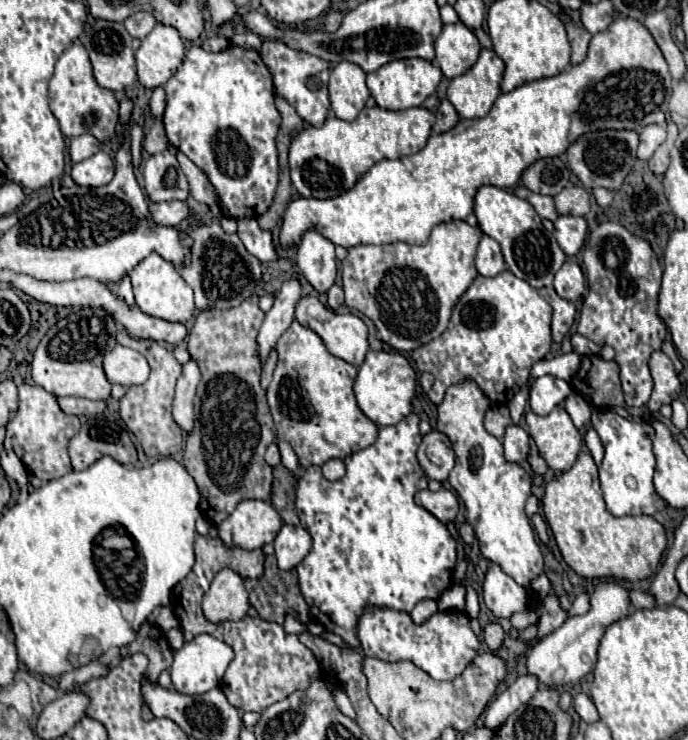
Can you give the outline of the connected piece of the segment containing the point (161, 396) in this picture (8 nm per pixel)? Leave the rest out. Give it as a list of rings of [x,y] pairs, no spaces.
[[[125,329],[117,331],[117,343],[133,347],[151,365],[149,379],[143,385],[129,387],[127,393],[121,397],[121,403],[119,403],[121,419],[133,431],[133,435],[141,443],[141,447],[143,447],[147,457],[173,457],[183,447],[183,431],[179,429],[179,425],[171,417],[171,403],[173,403],[173,393],[175,393],[175,381],[181,375],[181,365],[173,357],[173,353],[167,351],[165,347],[161,347],[157,341],[133,339],[131,335],[127,335]]]

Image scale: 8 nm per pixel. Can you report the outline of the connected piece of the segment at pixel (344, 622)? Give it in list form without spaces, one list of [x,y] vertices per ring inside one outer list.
[[[411,413],[407,419],[403,419],[401,423],[397,425],[391,425],[391,427],[379,427],[379,437],[377,441],[367,447],[367,449],[361,449],[353,455],[349,455],[345,459],[345,467],[347,467],[347,473],[343,479],[337,479],[337,481],[325,481],[323,473],[321,473],[321,467],[307,467],[303,477],[299,479],[299,487],[297,487],[297,499],[295,499],[295,507],[297,507],[297,515],[301,519],[301,525],[311,533],[313,537],[313,549],[311,553],[299,563],[297,567],[297,573],[299,573],[299,587],[301,587],[301,593],[307,601],[307,605],[311,607],[313,611],[313,619],[325,627],[325,631],[333,631],[337,633],[351,649],[357,649],[359,647],[359,637],[357,637],[357,623],[359,623],[359,617],[363,615],[363,611],[367,607],[381,607],[381,609],[395,609],[395,611],[405,611],[405,613],[411,613],[411,609],[419,603],[419,601],[425,601],[425,599],[433,599],[437,601],[441,597],[441,593],[445,589],[451,587],[451,577],[453,577],[453,569],[455,569],[455,561],[457,561],[457,543],[455,539],[451,537],[451,533],[447,531],[447,527],[435,517],[431,515],[427,509],[415,505],[413,501],[413,493],[419,491],[419,489],[427,489],[427,477],[415,457],[415,451],[417,451],[422,441],[421,433],[419,433],[419,417],[415,413]]]

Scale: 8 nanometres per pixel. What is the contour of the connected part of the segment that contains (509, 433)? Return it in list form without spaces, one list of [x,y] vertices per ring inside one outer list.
[[[509,425],[503,437],[503,447],[507,461],[525,461],[529,453],[529,433],[521,425]]]

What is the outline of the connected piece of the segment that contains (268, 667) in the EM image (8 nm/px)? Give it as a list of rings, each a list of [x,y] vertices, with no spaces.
[[[243,617],[239,621],[223,623],[223,641],[235,651],[235,659],[227,667],[223,677],[223,693],[227,701],[241,711],[263,711],[269,705],[283,701],[293,691],[305,691],[311,681],[319,679],[319,663],[313,653],[299,641],[297,635],[289,635],[275,621],[261,617]]]

